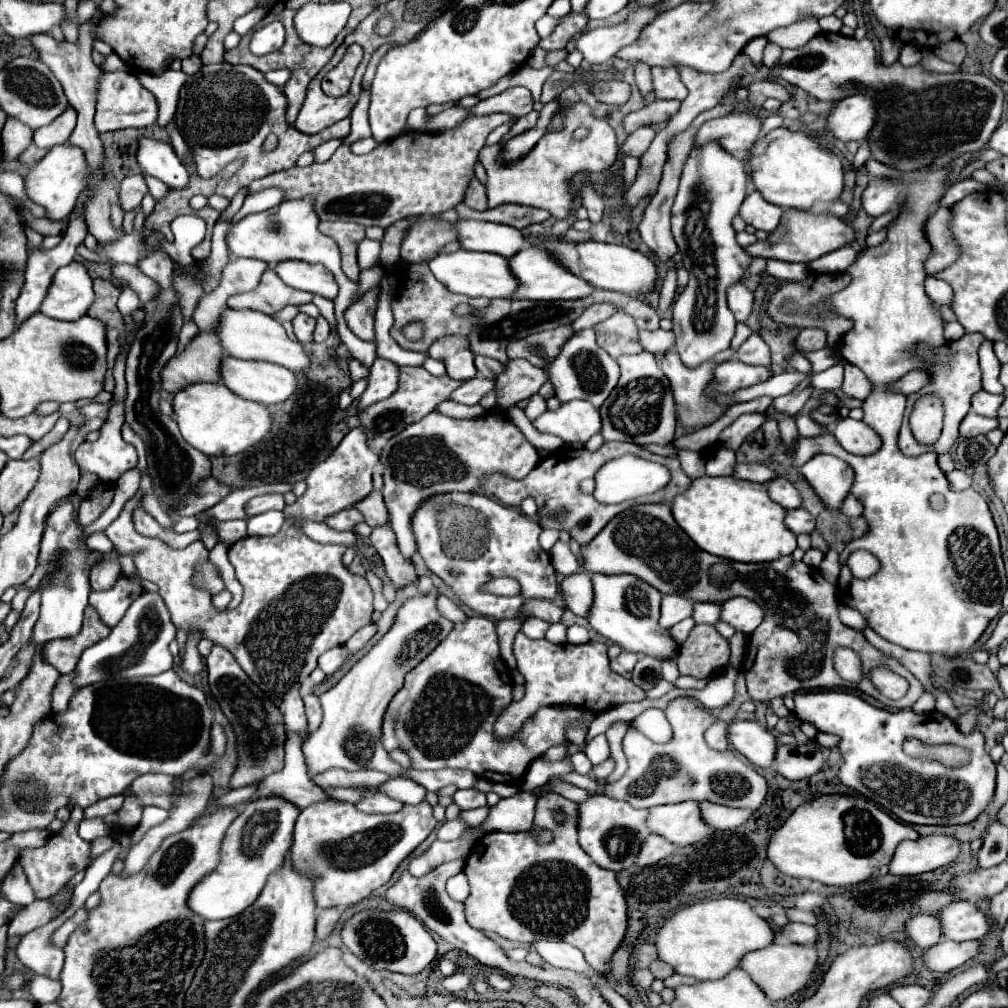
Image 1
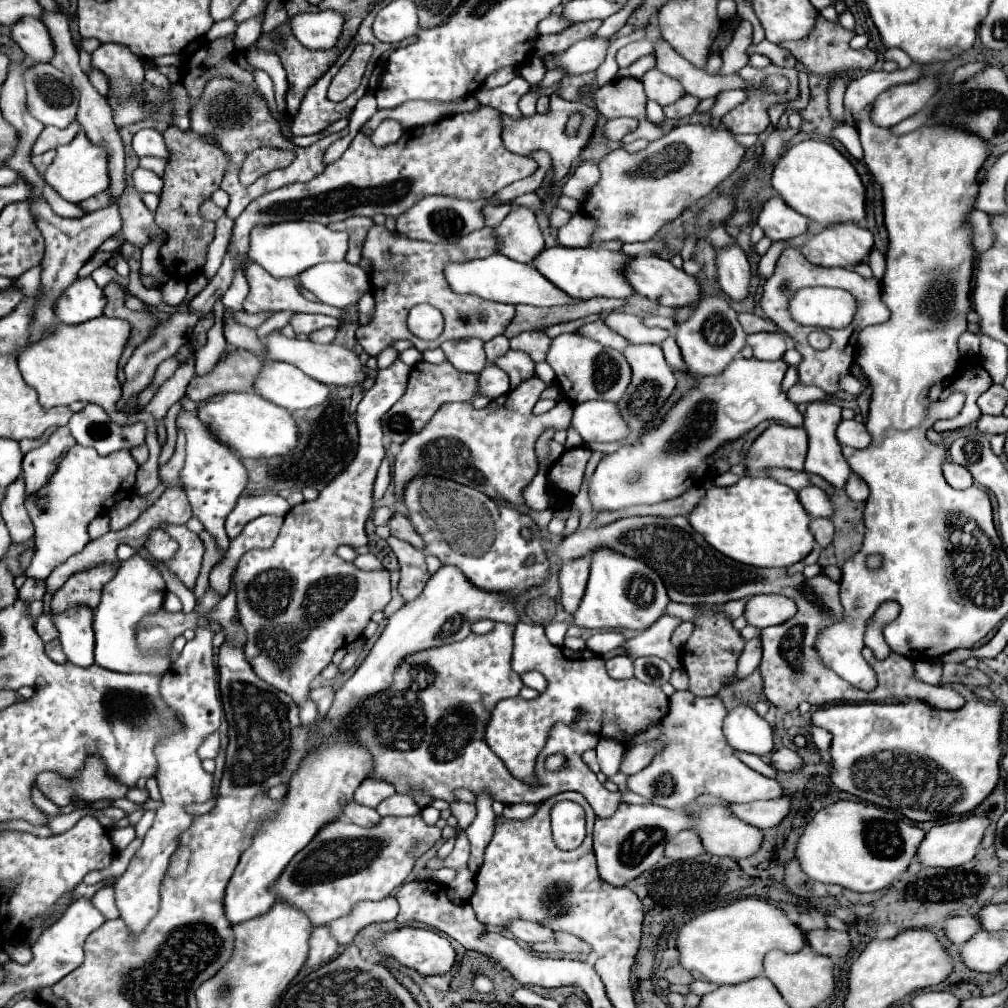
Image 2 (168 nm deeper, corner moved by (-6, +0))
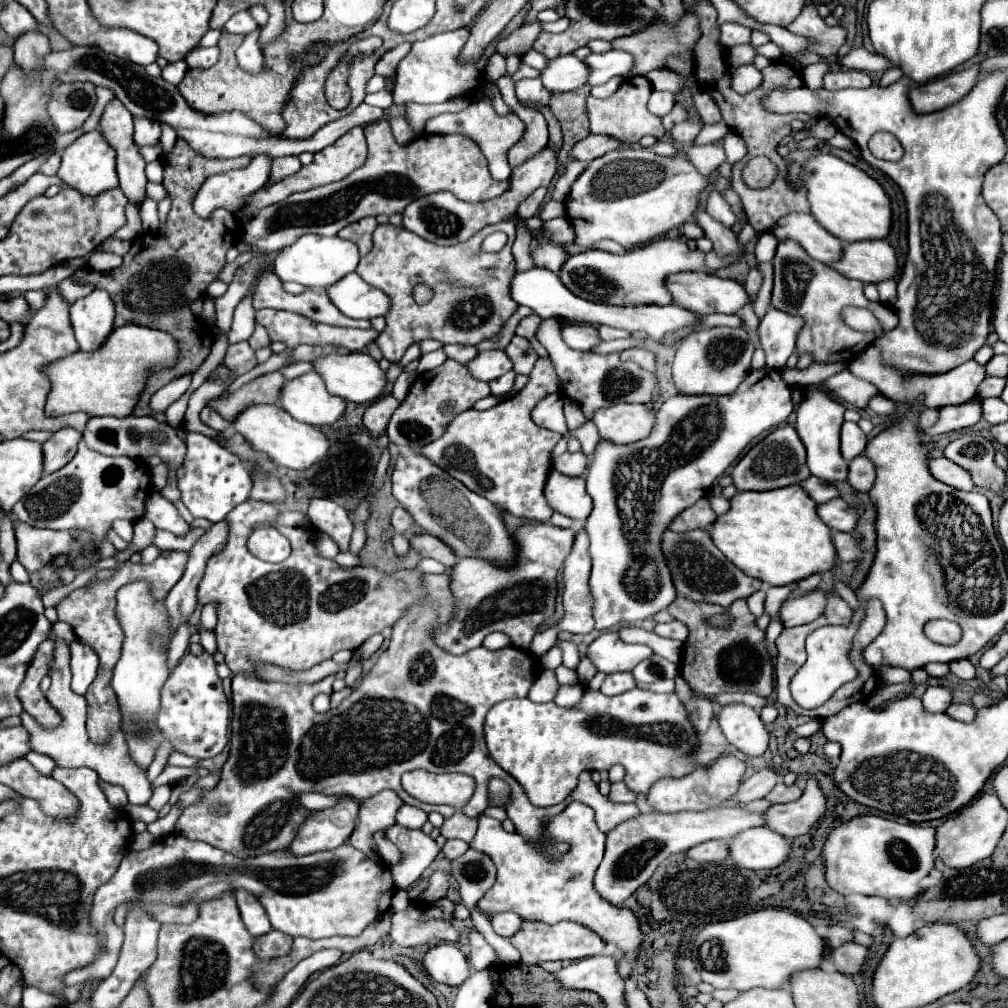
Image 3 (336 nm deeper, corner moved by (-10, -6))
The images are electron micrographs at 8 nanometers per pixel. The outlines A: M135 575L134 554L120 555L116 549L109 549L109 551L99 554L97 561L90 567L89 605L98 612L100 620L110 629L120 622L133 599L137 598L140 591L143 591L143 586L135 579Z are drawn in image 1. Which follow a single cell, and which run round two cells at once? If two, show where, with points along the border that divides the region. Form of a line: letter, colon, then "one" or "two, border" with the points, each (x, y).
A: two, border (121, 555), (118, 558), (120, 566), (119, 577), (113, 586), (109, 589), (91, 591)

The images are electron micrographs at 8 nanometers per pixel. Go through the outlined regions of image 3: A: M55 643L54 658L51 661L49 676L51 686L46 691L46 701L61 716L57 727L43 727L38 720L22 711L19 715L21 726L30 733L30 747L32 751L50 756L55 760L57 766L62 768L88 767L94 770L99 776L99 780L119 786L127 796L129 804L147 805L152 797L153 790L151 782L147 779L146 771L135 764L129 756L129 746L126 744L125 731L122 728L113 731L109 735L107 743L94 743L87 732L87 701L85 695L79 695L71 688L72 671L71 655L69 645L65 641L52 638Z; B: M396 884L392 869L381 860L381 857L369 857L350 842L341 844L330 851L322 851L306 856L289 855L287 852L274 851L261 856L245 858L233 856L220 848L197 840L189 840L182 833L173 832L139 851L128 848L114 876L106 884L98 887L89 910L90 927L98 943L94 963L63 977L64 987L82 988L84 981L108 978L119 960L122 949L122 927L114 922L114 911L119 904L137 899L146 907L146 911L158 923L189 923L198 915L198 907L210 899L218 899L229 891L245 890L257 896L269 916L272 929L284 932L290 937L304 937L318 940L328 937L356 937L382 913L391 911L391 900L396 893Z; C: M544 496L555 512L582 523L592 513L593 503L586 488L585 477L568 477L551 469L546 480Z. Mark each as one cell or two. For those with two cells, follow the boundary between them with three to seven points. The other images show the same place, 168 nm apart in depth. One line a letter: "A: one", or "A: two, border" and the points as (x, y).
A: one
B: one
C: one

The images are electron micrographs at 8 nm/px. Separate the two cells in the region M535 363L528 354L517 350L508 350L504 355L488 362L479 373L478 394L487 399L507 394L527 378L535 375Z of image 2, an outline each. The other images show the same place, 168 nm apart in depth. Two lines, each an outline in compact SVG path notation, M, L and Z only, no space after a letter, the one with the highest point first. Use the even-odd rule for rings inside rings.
M508 350L504 355L495 358L495 361L492 363L508 374L511 389L517 389L517 386L522 381L535 375L534 361L531 361L528 354L522 353L521 351Z
M488 362L479 373L478 394L487 397L487 399L493 399L507 394L510 390L511 384L508 374L494 366L492 362Z

